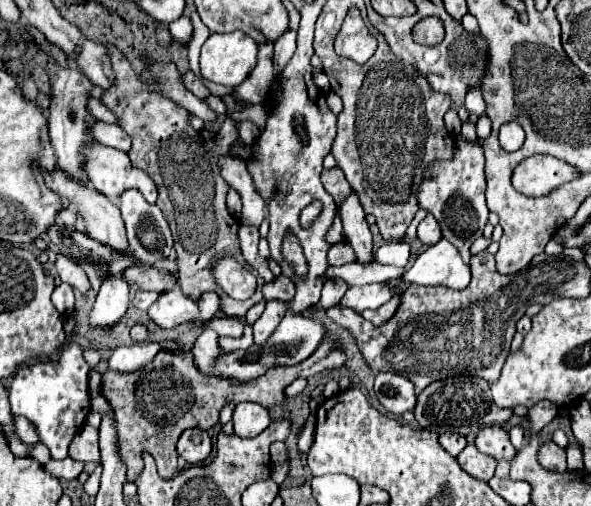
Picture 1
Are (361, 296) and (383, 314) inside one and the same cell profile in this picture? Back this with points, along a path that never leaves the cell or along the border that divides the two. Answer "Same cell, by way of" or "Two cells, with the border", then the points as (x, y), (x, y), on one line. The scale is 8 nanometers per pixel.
Two cells, with the border (358, 312), (365, 311), (365, 309), (378, 309), (382, 304), (385, 304), (387, 301), (389, 301), (389, 299), (394, 294), (404, 293)

